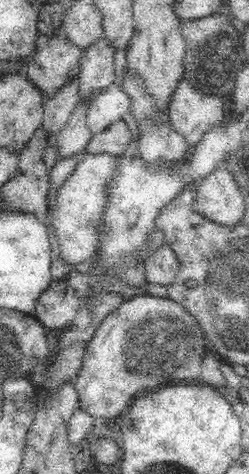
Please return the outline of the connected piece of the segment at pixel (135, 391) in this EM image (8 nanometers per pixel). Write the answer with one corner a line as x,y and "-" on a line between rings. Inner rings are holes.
144,292
141,294
136,294
124,300
118,307
118,309
110,312
101,322
99,327
95,329
94,335
90,342
86,345
86,351
84,359
82,361
82,366
80,367
80,372
73,379
75,383
75,389
77,390
79,401
81,404
80,409
84,409
87,415
92,415
93,420
99,425
112,425
121,418
124,409
129,407
134,400
140,395
140,393
146,393
146,391
152,391
158,389
164,385
174,385
185,382
199,382
202,372
202,361
204,361
204,355
206,355
206,345
208,344
207,336
202,326
194,320
192,313
188,310
184,310
182,304
176,304
176,301
172,300
170,296
160,297
154,296
153,294

